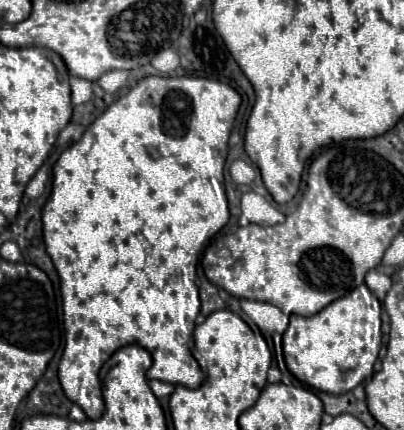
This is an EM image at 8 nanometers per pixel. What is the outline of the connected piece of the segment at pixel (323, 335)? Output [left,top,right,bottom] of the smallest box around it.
[282,285,381,395]

